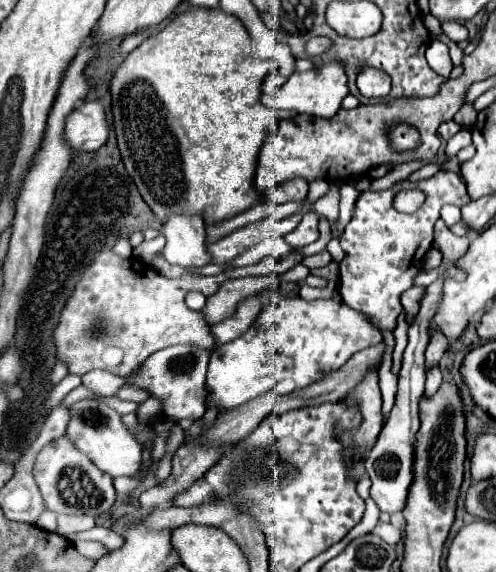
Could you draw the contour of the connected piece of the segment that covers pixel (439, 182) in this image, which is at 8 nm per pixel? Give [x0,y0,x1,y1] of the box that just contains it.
[340,170,470,330]

